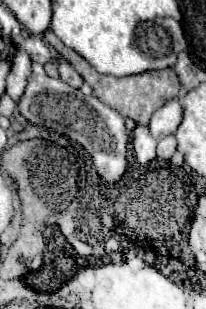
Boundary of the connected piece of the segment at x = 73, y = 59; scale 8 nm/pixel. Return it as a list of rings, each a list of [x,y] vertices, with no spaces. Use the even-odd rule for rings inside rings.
[[[50,31],[44,33],[46,41],[62,55],[62,59],[66,59],[78,73],[80,77],[94,89],[94,95],[110,105],[112,109],[116,109],[120,115],[124,117],[130,117],[134,119],[138,125],[148,125],[152,113],[156,109],[160,109],[164,103],[168,103],[170,99],[178,97],[180,95],[180,81],[178,81],[178,75],[174,73],[174,69],[160,69],[160,71],[144,71],[144,73],[138,73],[138,75],[130,75],[130,77],[112,77],[112,75],[102,75],[98,73],[84,57],[80,57],[76,51],[64,47]]]

